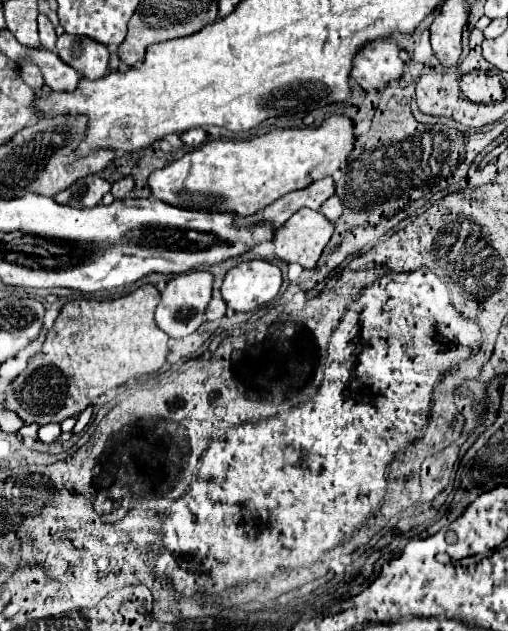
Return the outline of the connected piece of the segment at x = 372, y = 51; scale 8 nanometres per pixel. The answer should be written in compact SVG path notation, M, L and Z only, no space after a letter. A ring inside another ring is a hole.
M375 39L375 43L367 43L367 47L355 55L351 79L365 91L385 87L391 79L399 79L405 69L399 51L395 39Z

